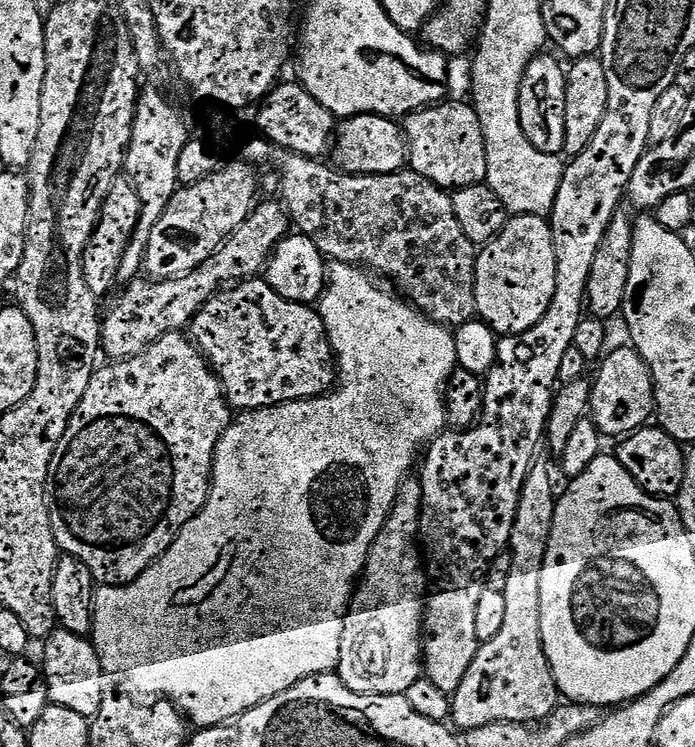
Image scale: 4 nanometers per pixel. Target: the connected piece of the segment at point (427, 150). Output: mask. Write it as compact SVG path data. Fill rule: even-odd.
M441 102L413 112L406 120L406 139L411 171L425 176L445 190L482 184L488 178L488 159L482 122L471 103Z

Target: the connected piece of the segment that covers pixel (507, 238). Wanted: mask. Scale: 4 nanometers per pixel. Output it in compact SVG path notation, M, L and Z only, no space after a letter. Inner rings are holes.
M513 215L503 230L491 240L490 243L483 245L479 249L476 258L476 314L477 317L493 329L497 337L521 336L523 332L532 331L532 327L546 314L550 302L554 298L554 286L556 285L556 243L552 237L551 223L544 216L521 216Z

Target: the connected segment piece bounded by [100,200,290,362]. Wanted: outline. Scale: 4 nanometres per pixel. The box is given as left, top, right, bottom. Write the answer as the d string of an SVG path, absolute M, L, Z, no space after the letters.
M268 200L257 203L252 215L246 218L246 222L242 222L242 226L238 226L238 230L234 230L232 235L216 249L215 252L205 255L204 259L195 265L193 272L185 271L183 274L173 275L171 280L156 280L152 285L140 284L141 282L132 282L127 285L128 288L120 296L120 301L113 306L102 320L100 330L100 343L102 345L103 355L109 361L128 360L132 356L137 356L146 351L151 344L158 342L158 338L162 338L171 332L179 332L187 329L191 325L192 320L200 311L202 306L206 306L206 302L210 302L210 298L214 298L225 288L239 286L245 280L257 279L267 269L268 260L271 259L272 253L275 252L281 240L290 232L290 217L283 203Z

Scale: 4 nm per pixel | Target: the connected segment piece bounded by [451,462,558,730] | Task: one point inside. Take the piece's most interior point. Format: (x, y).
(510, 681)

